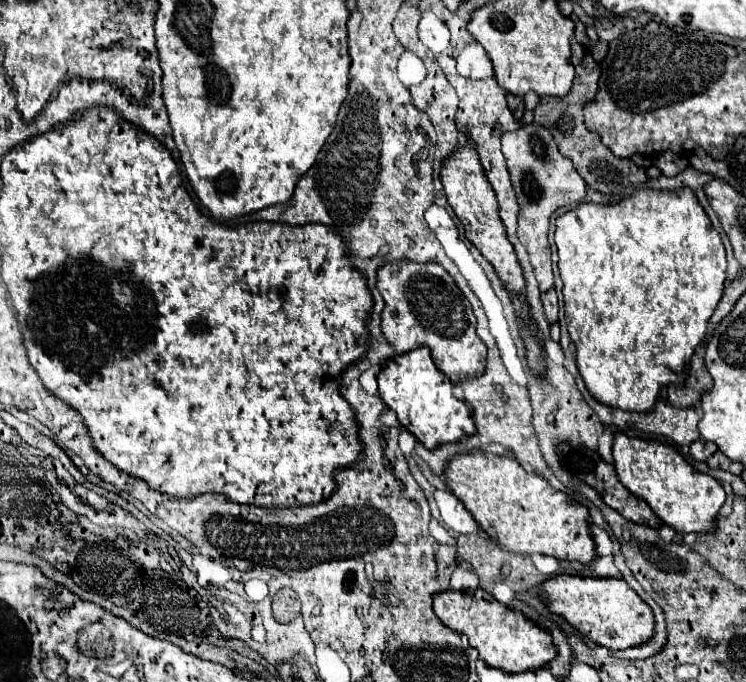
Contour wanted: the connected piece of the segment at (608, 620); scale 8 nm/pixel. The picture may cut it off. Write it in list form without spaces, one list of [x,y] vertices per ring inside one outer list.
[[[555,575],[543,583],[549,611],[565,617],[591,641],[619,651],[649,643],[655,629],[651,607],[625,583],[625,579],[595,579],[577,575]]]

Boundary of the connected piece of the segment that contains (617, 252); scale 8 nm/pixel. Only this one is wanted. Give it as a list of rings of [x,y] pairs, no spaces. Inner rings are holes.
[[[687,187],[679,191],[657,191],[657,189],[639,189],[631,197],[621,199],[619,203],[599,205],[599,203],[581,203],[575,209],[567,211],[557,219],[555,243],[559,249],[559,271],[563,279],[563,297],[565,297],[565,319],[571,339],[577,345],[577,367],[581,377],[591,391],[591,395],[603,405],[617,407],[623,411],[651,411],[659,389],[669,383],[683,383],[683,375],[687,375],[687,363],[699,343],[705,341],[707,323],[723,295],[725,289],[725,247],[721,243],[721,235],[713,229],[707,213],[699,205],[697,197]]]

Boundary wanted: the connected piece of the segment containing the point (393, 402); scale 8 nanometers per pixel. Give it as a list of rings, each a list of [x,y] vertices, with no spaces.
[[[419,347],[415,351],[409,351],[407,355],[397,355],[395,359],[387,361],[377,377],[377,383],[383,403],[391,411],[395,411],[399,423],[427,449],[435,449],[443,443],[455,443],[463,435],[467,437],[475,433],[471,411],[453,395],[451,381],[435,367],[427,347]]]

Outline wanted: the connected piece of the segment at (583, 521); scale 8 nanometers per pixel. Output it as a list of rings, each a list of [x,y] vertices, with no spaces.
[[[471,451],[467,455],[455,455],[447,467],[447,485],[449,489],[465,503],[465,507],[479,521],[481,529],[495,537],[497,543],[519,555],[551,555],[555,559],[591,563],[597,559],[595,541],[589,531],[589,509],[571,499],[567,493],[557,491],[549,485],[549,481],[537,473],[527,473],[515,459],[499,457],[485,451]]]

